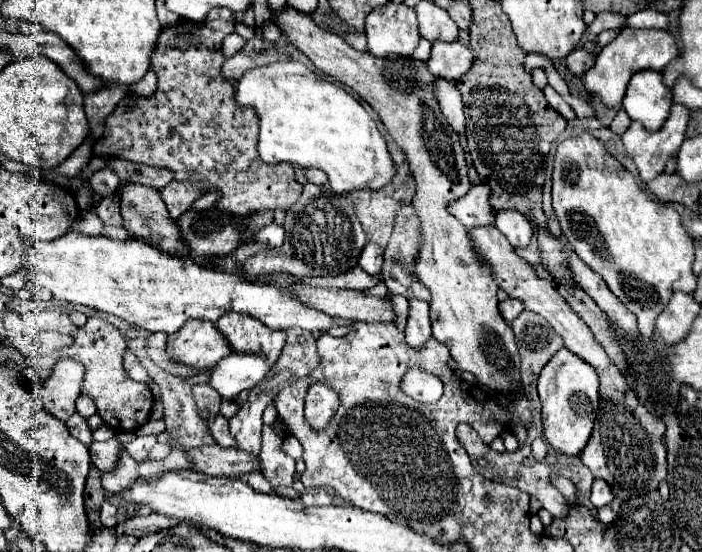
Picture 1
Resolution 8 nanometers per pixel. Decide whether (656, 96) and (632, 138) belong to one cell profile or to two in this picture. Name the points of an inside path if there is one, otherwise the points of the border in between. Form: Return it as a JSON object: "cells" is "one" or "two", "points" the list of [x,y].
{"cells":"two","points":[[632,121],[641,123],[641,125],[643,125],[643,127],[649,133],[655,134],[667,122],[667,119],[670,115],[672,104],[674,102]]}

